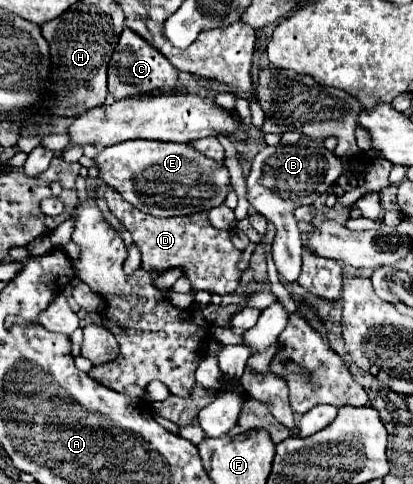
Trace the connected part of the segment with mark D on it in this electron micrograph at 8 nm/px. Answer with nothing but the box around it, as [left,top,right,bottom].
[93,185,243,295]

